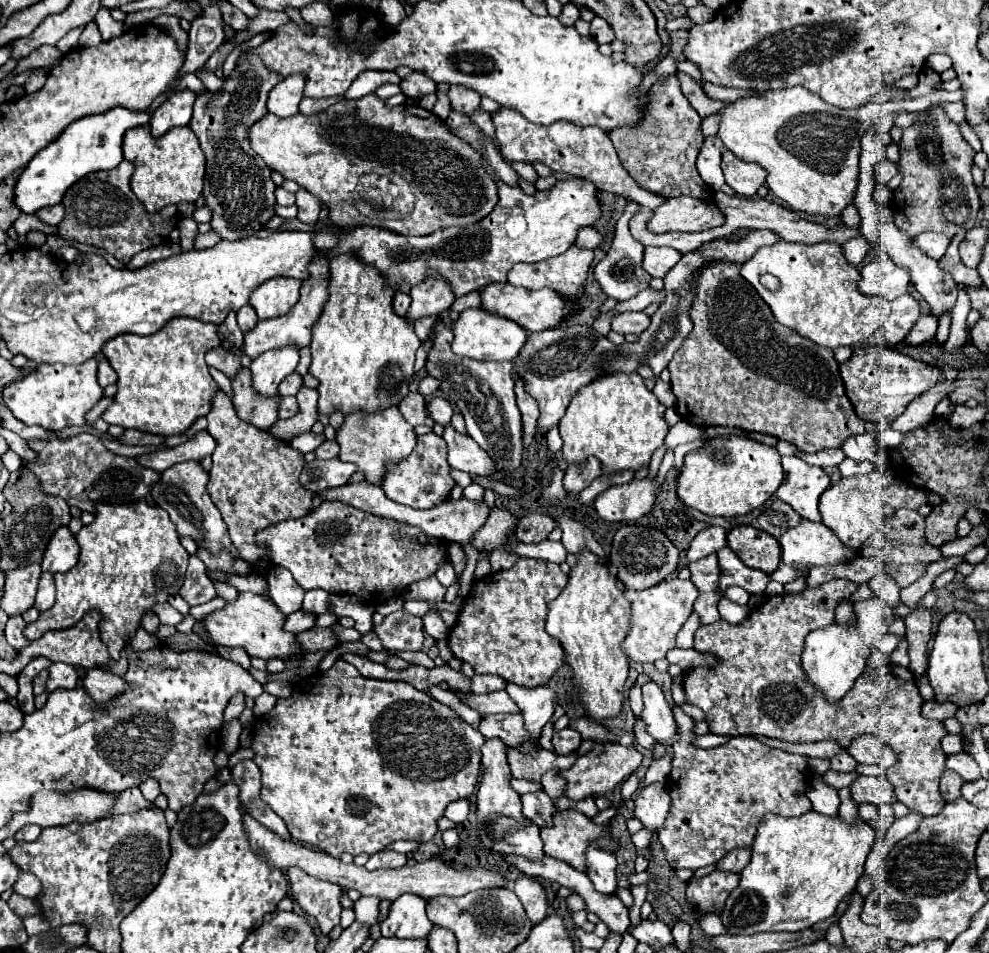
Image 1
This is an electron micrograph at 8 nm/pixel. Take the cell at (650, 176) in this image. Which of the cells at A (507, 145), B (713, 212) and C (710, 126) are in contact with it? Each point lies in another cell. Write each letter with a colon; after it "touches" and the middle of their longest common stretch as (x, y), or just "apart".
A: touches (628, 172)
B: touches (690, 196)
C: touches (701, 129)

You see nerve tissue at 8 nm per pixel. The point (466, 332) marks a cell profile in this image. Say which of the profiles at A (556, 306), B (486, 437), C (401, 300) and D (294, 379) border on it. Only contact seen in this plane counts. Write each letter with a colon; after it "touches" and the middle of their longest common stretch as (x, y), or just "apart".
A: touches (506, 318)
B: touches (470, 357)
C: apart
D: apart

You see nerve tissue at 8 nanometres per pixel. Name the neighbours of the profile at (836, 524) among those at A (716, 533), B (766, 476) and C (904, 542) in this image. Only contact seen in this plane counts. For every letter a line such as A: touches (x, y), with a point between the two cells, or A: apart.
A: apart
B: apart
C: touches (865, 540)

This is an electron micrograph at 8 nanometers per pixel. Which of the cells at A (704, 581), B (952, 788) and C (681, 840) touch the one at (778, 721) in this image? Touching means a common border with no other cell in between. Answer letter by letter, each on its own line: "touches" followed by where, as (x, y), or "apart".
A: touches (711, 622)
B: touches (939, 786)
C: touches (741, 735)

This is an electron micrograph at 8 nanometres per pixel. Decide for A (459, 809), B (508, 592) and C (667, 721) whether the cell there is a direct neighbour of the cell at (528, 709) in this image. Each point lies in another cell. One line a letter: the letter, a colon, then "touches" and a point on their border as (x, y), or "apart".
A: apart
B: touches (525, 686)
C: apart

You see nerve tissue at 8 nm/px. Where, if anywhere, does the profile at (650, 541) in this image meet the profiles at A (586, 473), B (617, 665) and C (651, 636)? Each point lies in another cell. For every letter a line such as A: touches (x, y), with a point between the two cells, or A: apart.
A: apart
B: touches (616, 576)
C: touches (655, 584)

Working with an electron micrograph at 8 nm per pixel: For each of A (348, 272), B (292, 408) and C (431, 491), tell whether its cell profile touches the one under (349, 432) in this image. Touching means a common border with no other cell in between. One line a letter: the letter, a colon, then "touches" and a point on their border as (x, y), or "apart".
A: touches (380, 409)
B: apart
C: touches (397, 461)

